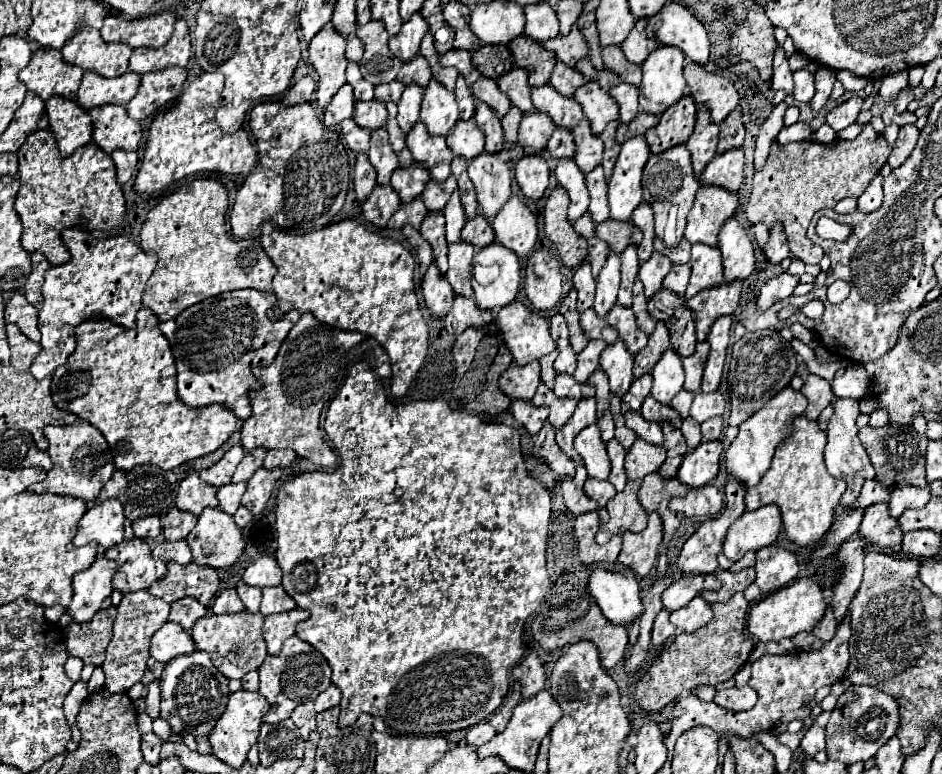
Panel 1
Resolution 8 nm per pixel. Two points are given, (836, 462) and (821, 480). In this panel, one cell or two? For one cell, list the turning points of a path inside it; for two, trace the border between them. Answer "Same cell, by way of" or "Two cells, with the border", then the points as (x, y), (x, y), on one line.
Two cells, with the border (826, 432), (824, 464), (826, 464), (828, 472), (835, 479), (844, 479), (846, 481), (846, 491), (843, 493), (839, 506), (836, 508), (836, 516)

